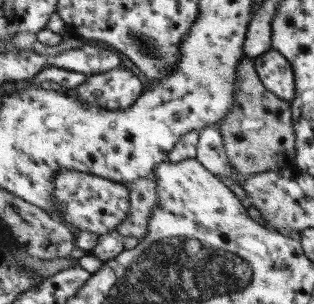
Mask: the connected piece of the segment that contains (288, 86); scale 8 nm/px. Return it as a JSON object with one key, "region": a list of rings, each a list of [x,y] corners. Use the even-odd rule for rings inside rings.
{"region":[[[275,49],[267,50],[262,56],[254,58],[256,71],[259,72],[265,87],[275,95],[289,102],[296,94],[296,77],[291,62]]]}

